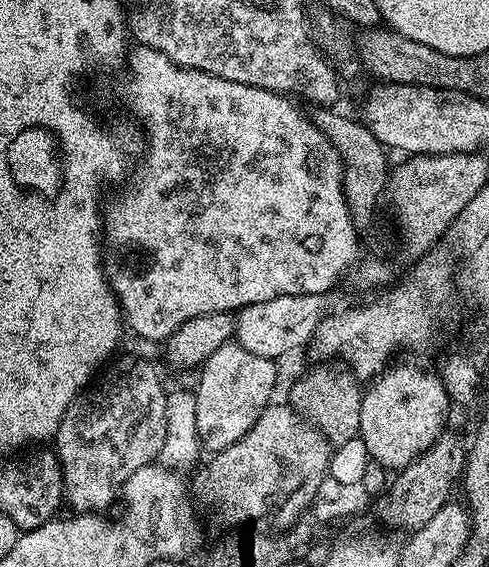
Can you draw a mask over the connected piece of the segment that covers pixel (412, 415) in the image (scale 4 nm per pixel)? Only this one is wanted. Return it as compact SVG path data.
M394 363L379 377L373 378L372 384L362 394L360 407L360 431L358 437L367 447L369 460L383 465L387 471L399 471L424 455L430 447L437 443L447 428L446 416L452 410L452 402L445 391L441 376L422 365L398 365Z

